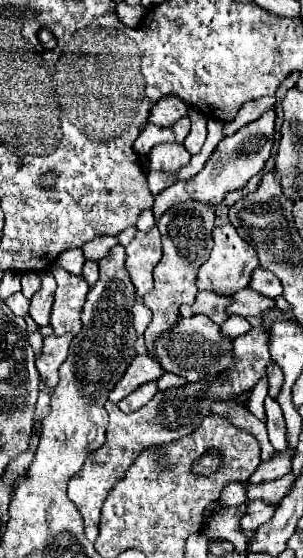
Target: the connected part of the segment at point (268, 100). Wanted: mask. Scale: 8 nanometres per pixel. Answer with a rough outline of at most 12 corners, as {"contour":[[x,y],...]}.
{"contour":[[274,97],[244,103],[236,119],[224,123],[226,135],[274,107]]}

